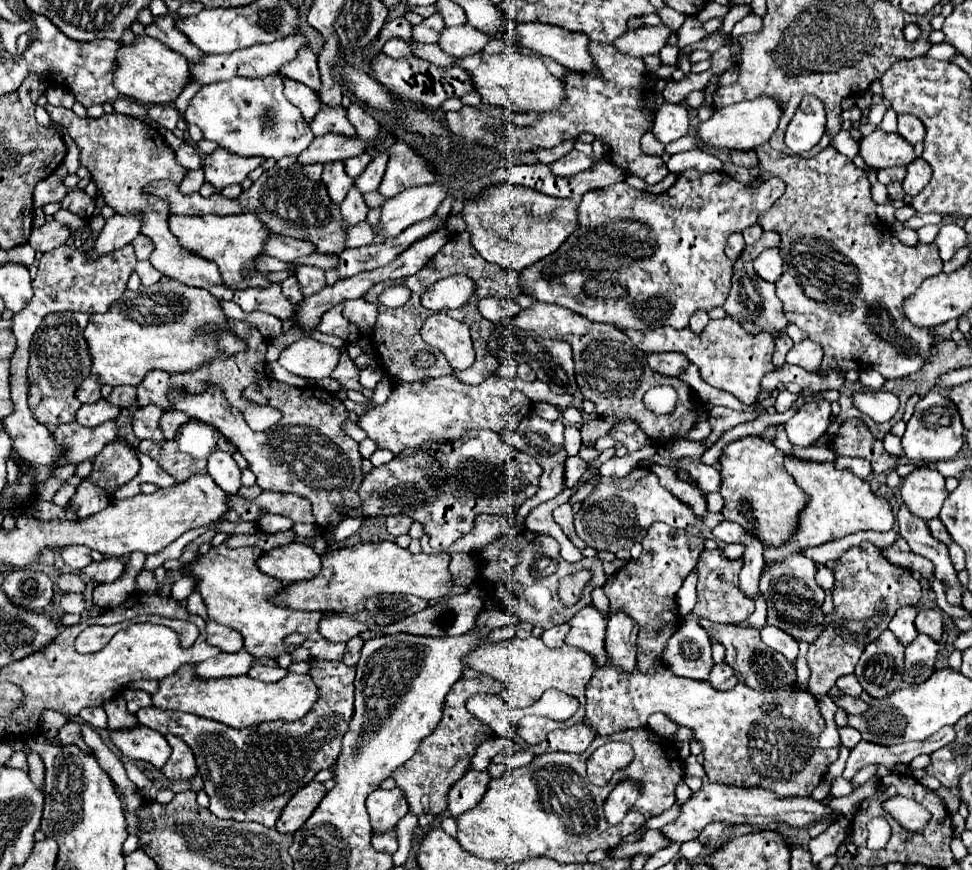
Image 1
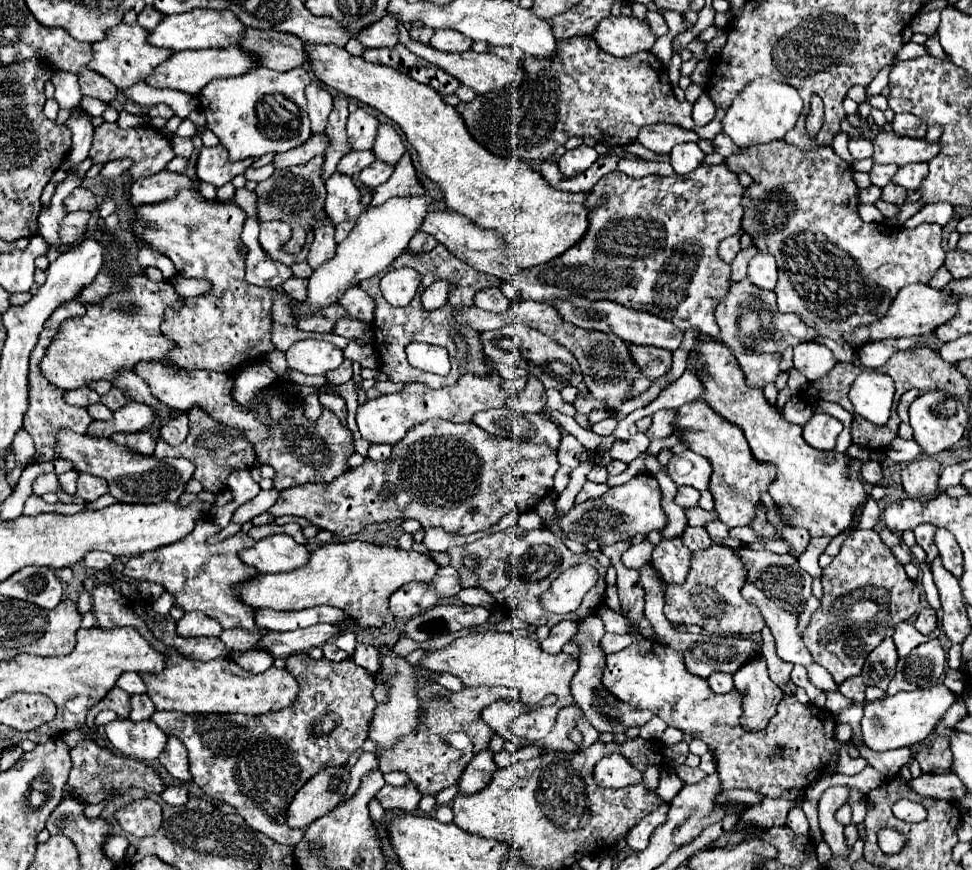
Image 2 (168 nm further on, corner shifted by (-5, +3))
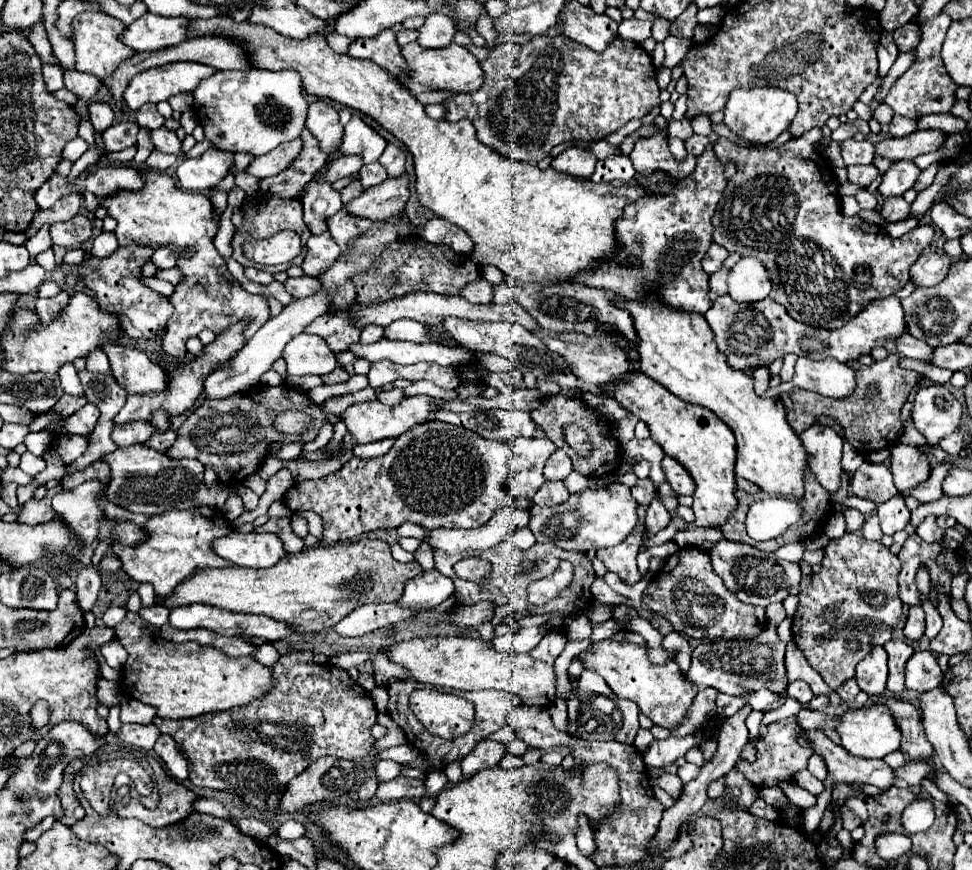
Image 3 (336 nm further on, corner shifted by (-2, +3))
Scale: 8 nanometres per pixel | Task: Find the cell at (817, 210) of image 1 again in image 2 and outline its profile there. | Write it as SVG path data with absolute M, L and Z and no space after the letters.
M783 140L741 148L739 154L725 158L731 172L747 172L753 184L743 192L741 230L751 236L753 246L775 256L779 282L775 286L777 306L781 312L795 312L817 334L843 344L843 330L875 322L889 310L893 298L903 286L927 284L943 266L945 250L941 248L941 226L919 224L913 230L899 226L865 224L857 214L859 188L853 182L851 166L841 160L831 146L821 150L799 150Z

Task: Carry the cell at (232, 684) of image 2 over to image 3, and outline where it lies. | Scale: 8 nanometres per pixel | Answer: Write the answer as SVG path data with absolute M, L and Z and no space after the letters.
M126 612L126 618L114 626L118 642L126 648L128 660L122 666L122 692L142 700L158 710L160 718L182 720L206 712L230 710L264 698L272 690L272 670L254 658L228 658L212 646L194 642L174 644L156 634L140 614Z

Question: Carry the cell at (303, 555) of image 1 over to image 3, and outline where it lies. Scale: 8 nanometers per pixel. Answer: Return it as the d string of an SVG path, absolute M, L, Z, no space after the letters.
M232 532L224 538L214 540L214 550L224 560L246 568L270 568L286 556L286 550L278 536L256 532Z

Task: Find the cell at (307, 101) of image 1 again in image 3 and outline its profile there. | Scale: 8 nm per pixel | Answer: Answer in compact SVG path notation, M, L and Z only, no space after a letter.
M314 100L308 108L306 128L318 140L320 148L330 154L342 140L342 124L338 122L338 112L324 100Z

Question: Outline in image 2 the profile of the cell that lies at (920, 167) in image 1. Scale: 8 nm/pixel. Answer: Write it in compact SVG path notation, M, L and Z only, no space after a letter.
M925 162L901 166L901 168L895 172L895 176L891 178L891 184L901 186L901 188L913 192L913 190L917 190L917 188L921 186L921 182L923 182L923 178L925 178L927 172L929 172L929 170L927 170L927 164L925 164Z

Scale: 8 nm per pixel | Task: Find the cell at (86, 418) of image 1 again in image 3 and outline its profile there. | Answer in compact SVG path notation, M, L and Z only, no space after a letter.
M86 404L82 406L78 412L74 412L72 416L66 418L66 424L62 428L62 434L80 434L80 436L88 436L92 434L96 422L98 422L98 408L94 404Z

